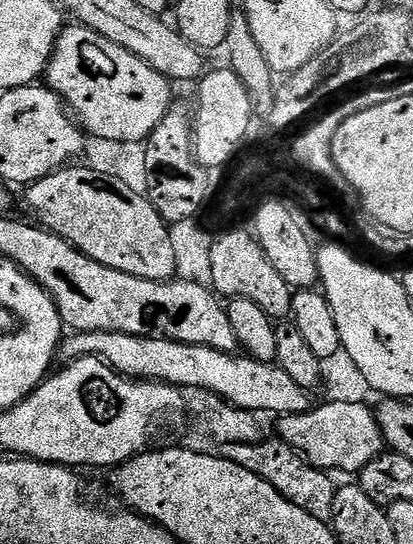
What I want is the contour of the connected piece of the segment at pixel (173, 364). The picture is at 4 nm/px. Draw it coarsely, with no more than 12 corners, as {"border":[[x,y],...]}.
{"border":[[73,332],[96,356],[130,380],[202,388],[254,414],[308,412],[281,365],[198,344]]}

